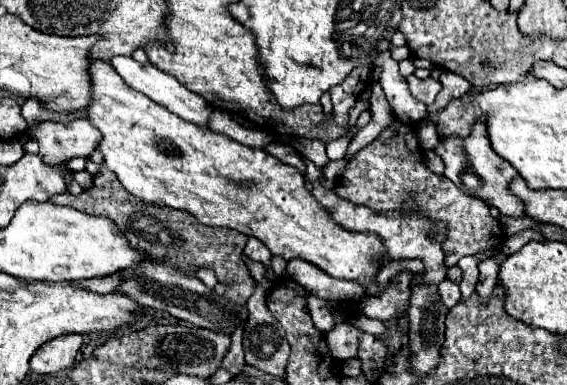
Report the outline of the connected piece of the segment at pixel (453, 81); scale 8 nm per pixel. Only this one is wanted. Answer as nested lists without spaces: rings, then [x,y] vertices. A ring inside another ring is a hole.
[[[442,70],[439,81],[442,89],[440,90],[440,94],[436,96],[434,104],[430,104],[430,112],[428,112],[428,114],[438,112],[438,110],[444,108],[452,98],[460,98],[460,96],[464,96],[464,94],[470,90],[470,82],[468,82],[468,80],[464,80],[462,76],[456,76],[454,72],[448,72],[448,70]]]

